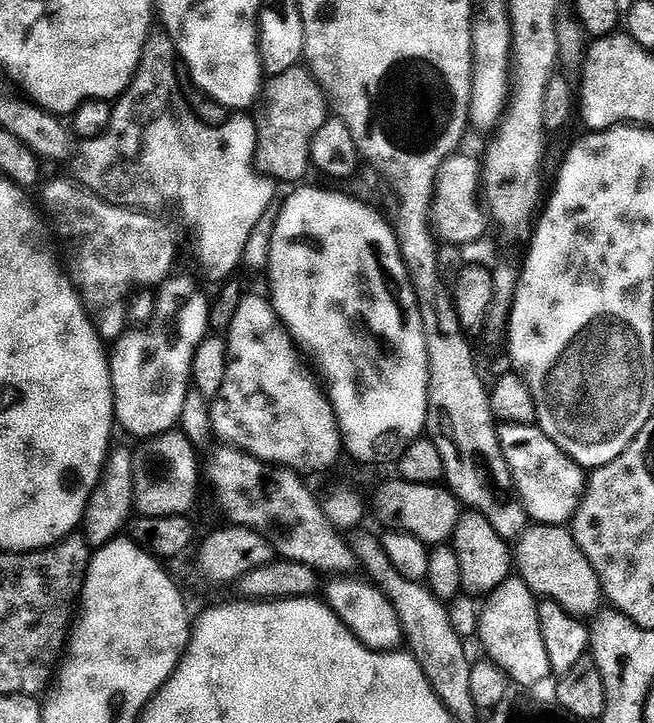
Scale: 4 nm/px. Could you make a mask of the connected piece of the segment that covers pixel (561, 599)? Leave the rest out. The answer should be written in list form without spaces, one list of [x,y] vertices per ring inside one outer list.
[[[529,523],[514,544],[514,568],[519,579],[524,581],[524,585],[533,594],[540,598],[558,602],[571,616],[591,618],[596,615],[601,607],[600,579],[594,574],[586,554],[582,554],[578,542],[573,538],[571,531],[567,527],[558,524]]]

